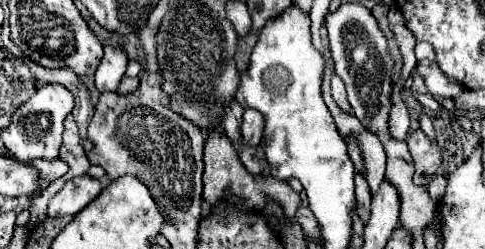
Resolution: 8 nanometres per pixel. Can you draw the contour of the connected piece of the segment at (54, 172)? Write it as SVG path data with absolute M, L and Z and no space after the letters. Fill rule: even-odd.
M61 158L55 160L55 162L49 162L49 160L37 160L37 170L39 170L41 176L45 178L45 182L51 182L51 180L63 176L63 174L69 170L69 166L67 166L67 162L63 162Z

